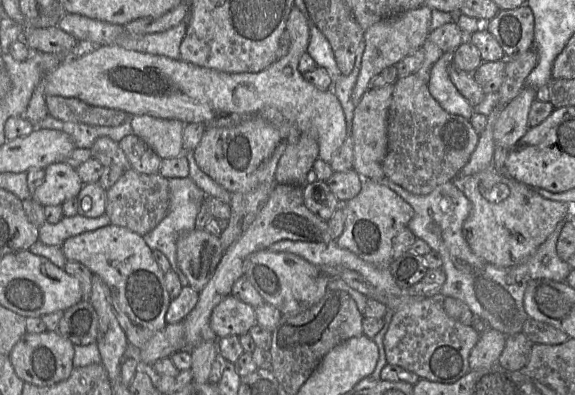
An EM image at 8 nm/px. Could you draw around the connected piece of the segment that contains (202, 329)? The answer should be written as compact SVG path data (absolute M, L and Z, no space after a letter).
M277 183L266 203L259 210L254 221L246 231L223 252L222 258L209 282L199 292L195 307L182 321L184 325L185 348L192 348L205 343L217 342L218 336L210 326L213 309L231 294L233 284L246 273L250 256L260 250L267 249L271 244L281 240L328 243L332 241L329 225L313 214L305 205L303 186Z

